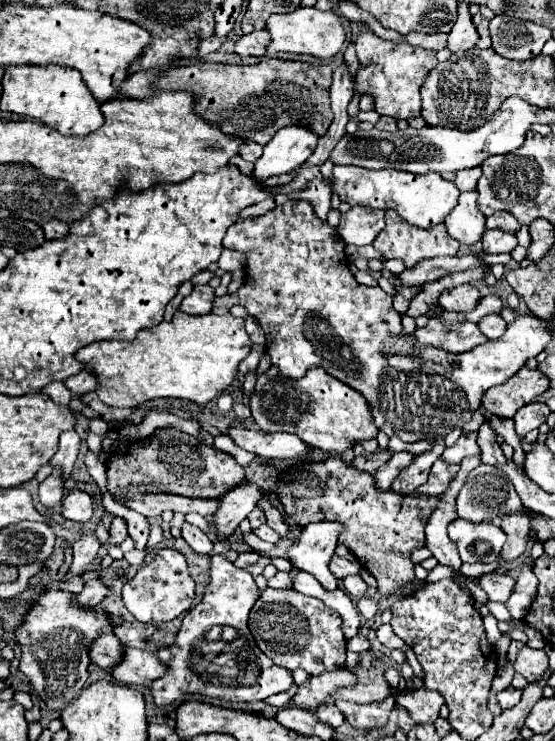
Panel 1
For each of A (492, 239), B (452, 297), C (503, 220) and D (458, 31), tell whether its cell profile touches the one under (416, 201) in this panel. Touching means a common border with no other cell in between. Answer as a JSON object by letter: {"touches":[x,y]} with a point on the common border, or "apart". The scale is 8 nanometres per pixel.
{"A":"apart","B":"apart","C":"apart","D":"apart"}

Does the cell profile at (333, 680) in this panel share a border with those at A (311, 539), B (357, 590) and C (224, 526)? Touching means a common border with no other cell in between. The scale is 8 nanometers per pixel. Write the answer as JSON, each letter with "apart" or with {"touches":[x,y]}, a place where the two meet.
{"A":"apart","B":"apart","C":"apart"}

